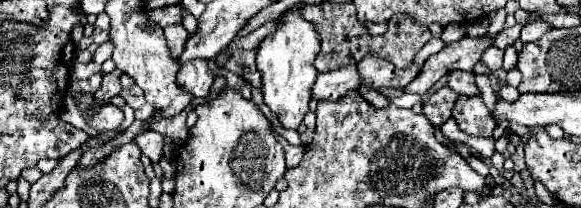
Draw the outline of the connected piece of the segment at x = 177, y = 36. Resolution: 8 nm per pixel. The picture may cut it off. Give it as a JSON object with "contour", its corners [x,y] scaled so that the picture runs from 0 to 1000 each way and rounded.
{"contour":[[[312,111],[291,120],[291,130],[284,130],[281,149],[284,149],[287,216],[291,216],[291,236],[294,236],[294,274],[305,284],[305,264],[312,264],[312,245],[315,245],[315,216],[318,216],[318,188],[325,178],[325,159],[322,159],[322,139],[318,139]]]}

